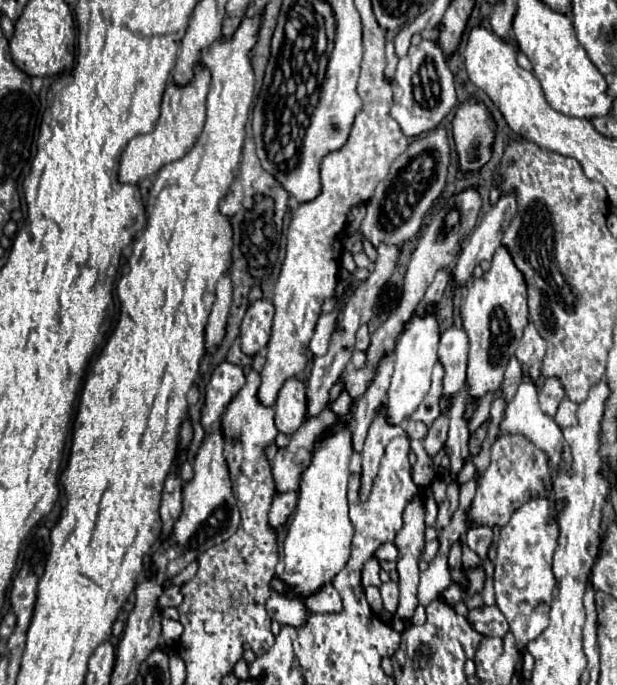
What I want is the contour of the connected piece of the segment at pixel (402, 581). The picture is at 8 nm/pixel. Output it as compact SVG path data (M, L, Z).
M415 495L403 511L403 527L395 535L395 547L399 551L397 573L399 573L399 609L397 617L411 625L411 617L417 609L417 585L419 585L419 559L425 549L425 505L421 495Z

